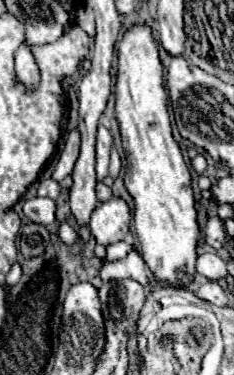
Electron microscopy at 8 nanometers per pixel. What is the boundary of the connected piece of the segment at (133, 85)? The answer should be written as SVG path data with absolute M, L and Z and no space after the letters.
M147 24L131 26L119 42L115 116L121 130L123 150L127 154L123 180L135 202L133 220L141 244L141 256L155 278L175 286L185 286L195 274L195 250L199 240L197 210L187 164L171 134L159 46Z

